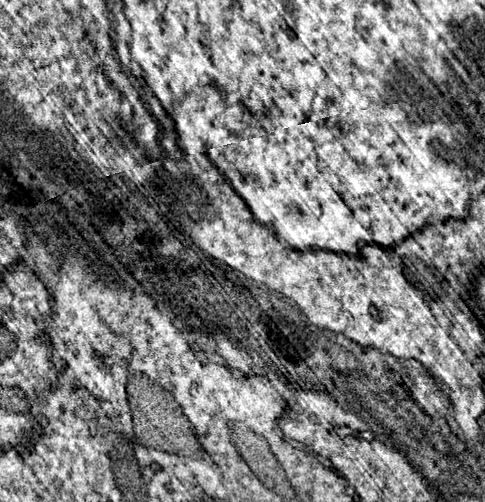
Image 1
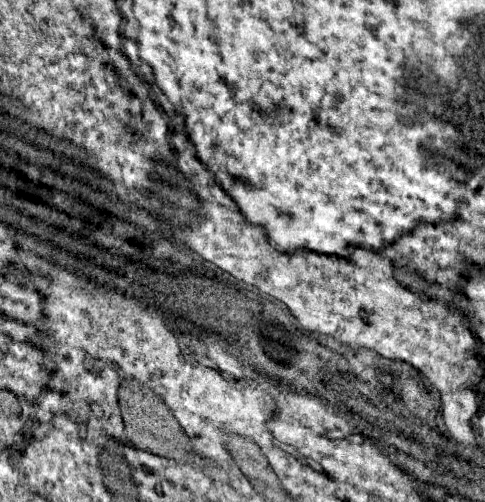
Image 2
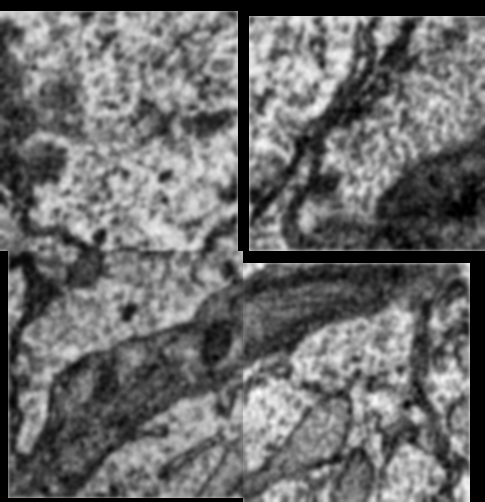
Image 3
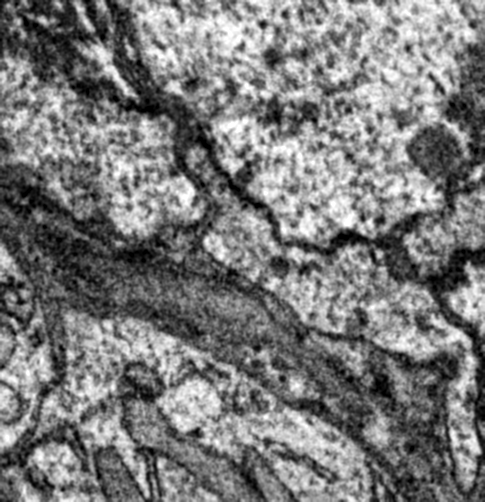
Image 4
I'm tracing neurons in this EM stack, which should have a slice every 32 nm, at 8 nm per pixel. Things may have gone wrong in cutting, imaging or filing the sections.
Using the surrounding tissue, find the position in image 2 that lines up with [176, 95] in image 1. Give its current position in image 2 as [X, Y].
[185, 92]

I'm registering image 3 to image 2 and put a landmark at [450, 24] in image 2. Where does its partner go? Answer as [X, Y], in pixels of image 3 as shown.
[29, 34]

